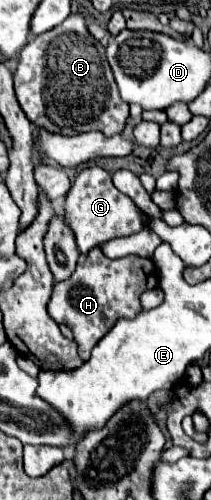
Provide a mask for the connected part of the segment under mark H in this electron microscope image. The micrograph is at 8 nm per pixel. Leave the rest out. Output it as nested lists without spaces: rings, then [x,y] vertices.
[[[95,246],[89,254],[79,256],[77,270],[69,280],[55,284],[49,302],[49,316],[57,324],[65,324],[71,328],[73,338],[79,346],[79,356],[83,360],[91,356],[93,346],[115,326],[119,318],[133,318],[143,310],[139,298],[143,290],[147,290],[147,262],[151,262],[151,258],[127,256],[111,260],[99,250],[99,246]]]

